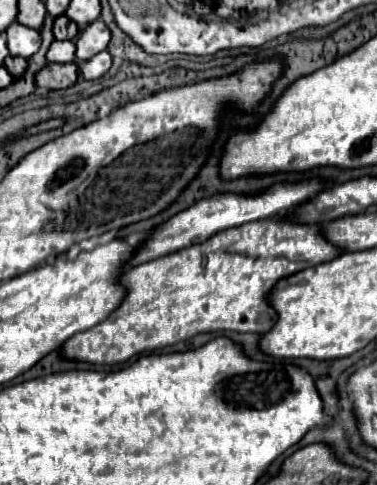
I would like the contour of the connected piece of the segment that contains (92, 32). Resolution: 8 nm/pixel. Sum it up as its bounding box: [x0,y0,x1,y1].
[75,20,111,62]

